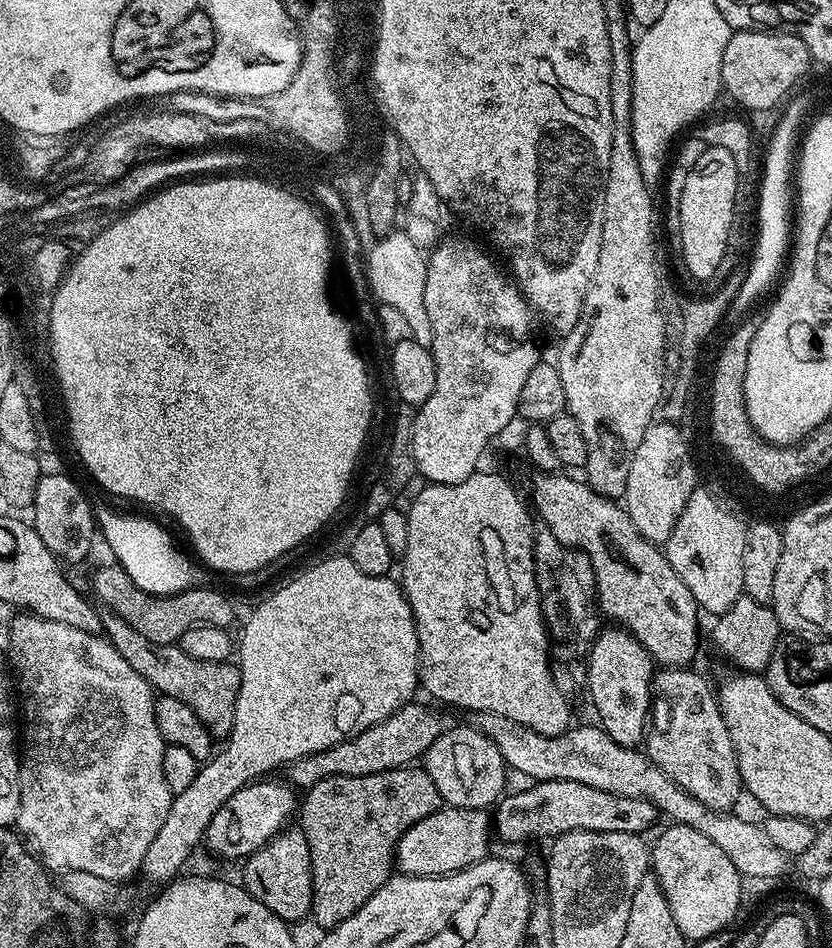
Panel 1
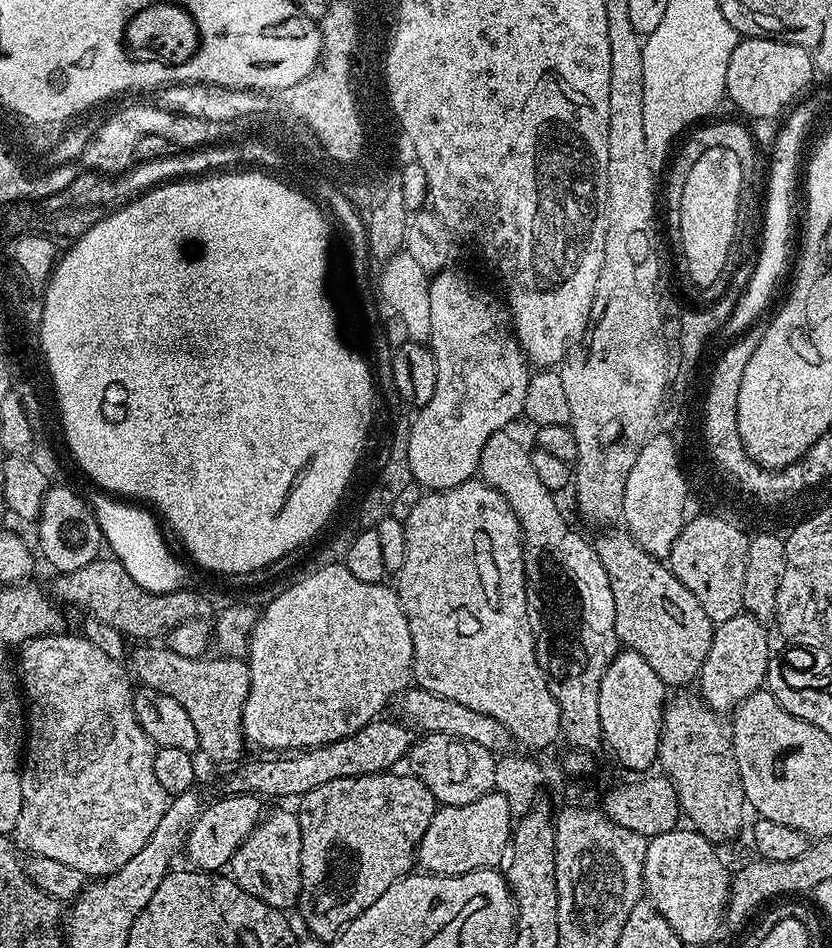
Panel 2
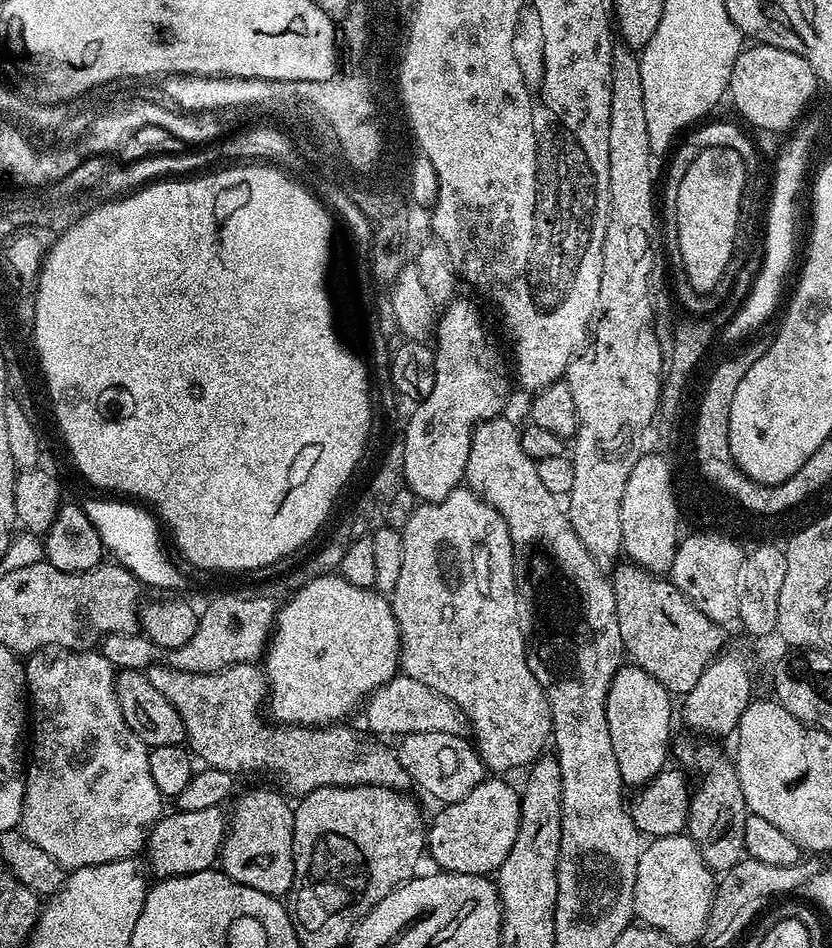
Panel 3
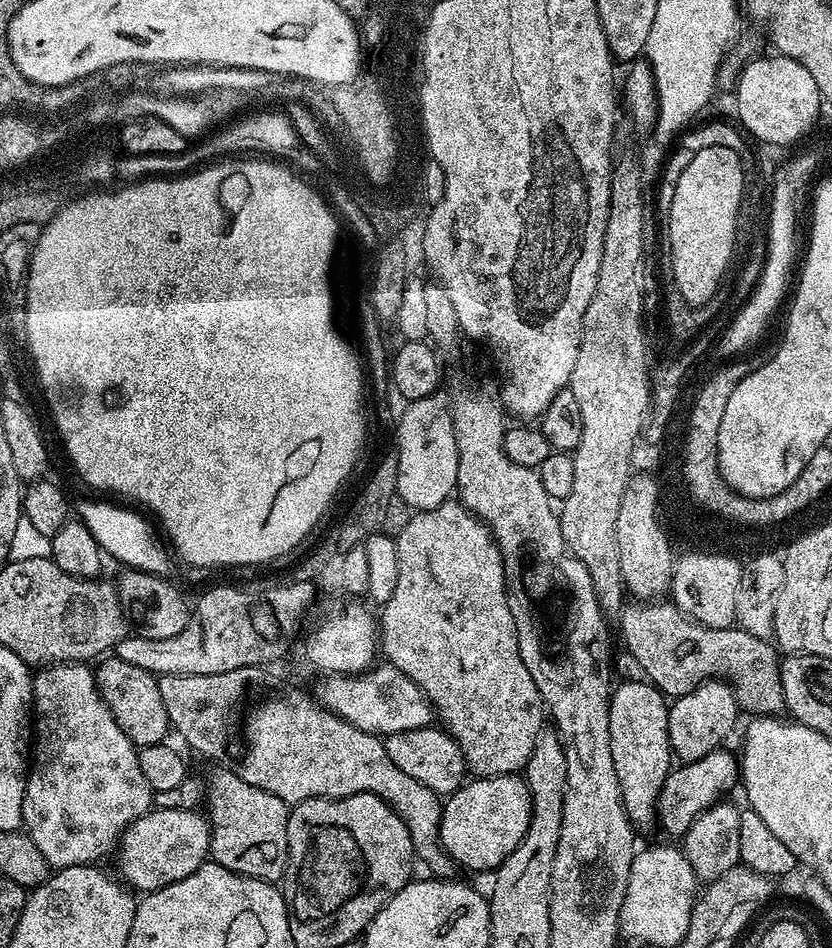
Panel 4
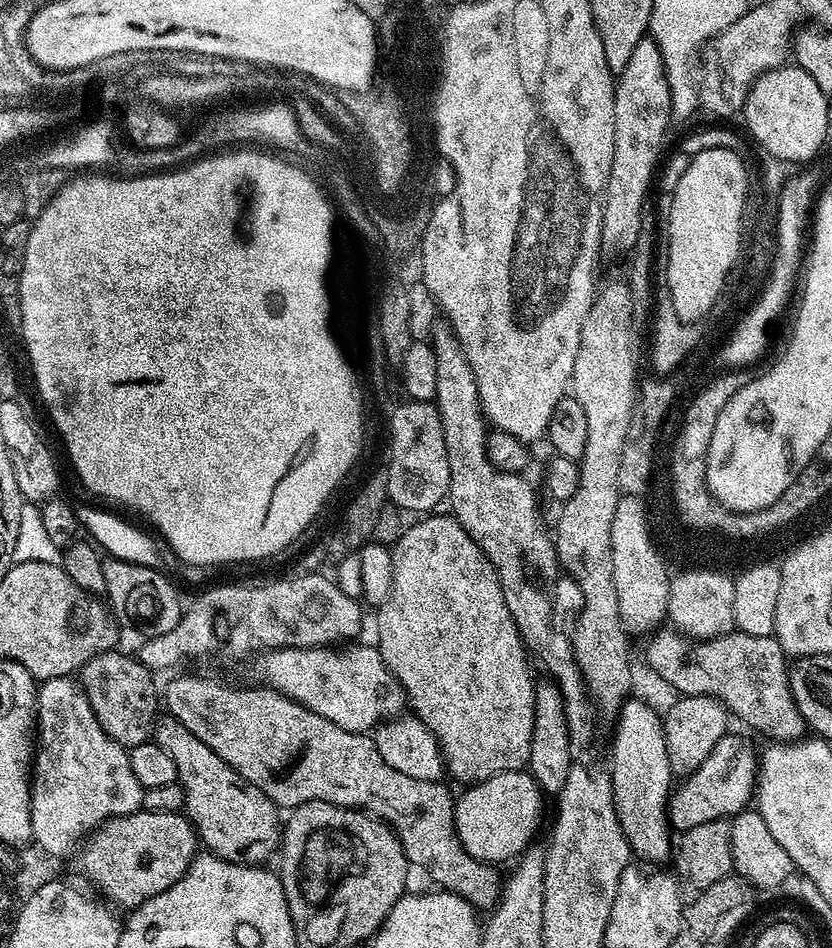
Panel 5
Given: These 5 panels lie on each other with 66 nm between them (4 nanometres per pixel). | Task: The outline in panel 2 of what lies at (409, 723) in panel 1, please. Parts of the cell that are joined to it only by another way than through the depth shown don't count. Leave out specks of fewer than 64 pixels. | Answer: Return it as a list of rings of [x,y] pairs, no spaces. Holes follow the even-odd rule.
[[[377,718],[371,720],[362,730],[341,740],[323,744],[317,748],[292,750],[284,754],[268,754],[265,760],[241,763],[224,780],[224,796],[293,796],[299,798],[322,786],[322,782],[334,782],[334,778],[354,778],[375,772],[386,772],[403,761],[414,743],[414,732],[407,723]]]

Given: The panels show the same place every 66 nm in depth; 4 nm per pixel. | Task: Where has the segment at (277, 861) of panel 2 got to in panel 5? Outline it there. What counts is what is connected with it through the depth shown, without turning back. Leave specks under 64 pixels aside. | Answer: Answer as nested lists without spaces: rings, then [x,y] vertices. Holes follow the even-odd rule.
[[[164,714],[156,721],[154,743],[174,758],[176,779],[184,791],[186,815],[196,830],[199,843],[209,853],[226,862],[264,866],[282,848],[282,812],[258,786],[246,782],[206,742],[194,738],[182,722]]]

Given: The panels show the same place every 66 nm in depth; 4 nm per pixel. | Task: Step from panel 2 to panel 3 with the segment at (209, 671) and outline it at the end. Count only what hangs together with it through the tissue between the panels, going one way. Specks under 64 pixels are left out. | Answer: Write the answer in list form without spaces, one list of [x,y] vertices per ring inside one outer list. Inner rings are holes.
[[[157,662],[147,669],[147,674],[150,686],[154,686],[154,690],[158,690],[158,694],[162,694],[162,698],[166,698],[174,710],[178,710],[178,718],[182,718],[182,726],[186,726],[187,747],[199,759],[201,756],[209,768],[233,774],[269,772],[272,776],[281,776],[284,779],[283,791],[296,792],[297,797],[306,796],[315,788],[345,788],[359,784],[386,786],[399,792],[408,792],[413,787],[410,774],[402,770],[395,751],[384,745],[387,743],[376,738],[360,740],[359,734],[352,728],[344,728],[348,726],[343,723],[301,726],[269,722],[267,719],[264,721],[260,717],[260,708],[262,712],[266,704],[266,676],[256,667],[255,663],[235,664],[217,672],[187,672],[171,668],[167,662]]]

